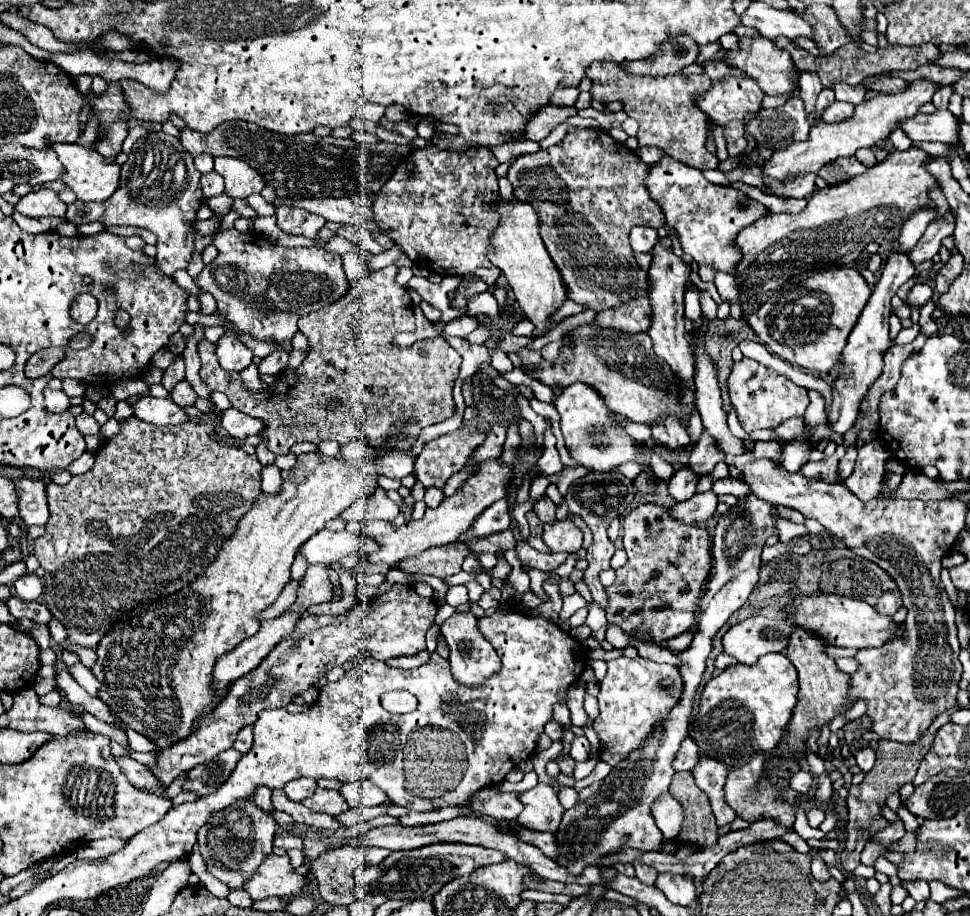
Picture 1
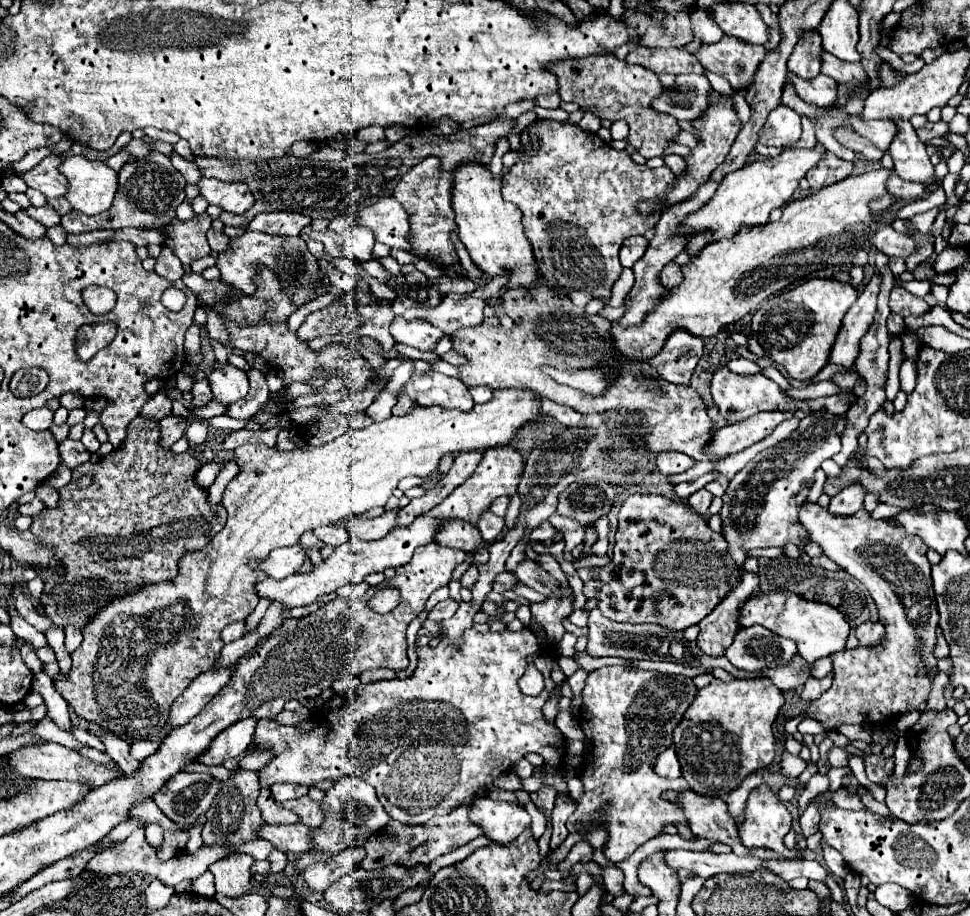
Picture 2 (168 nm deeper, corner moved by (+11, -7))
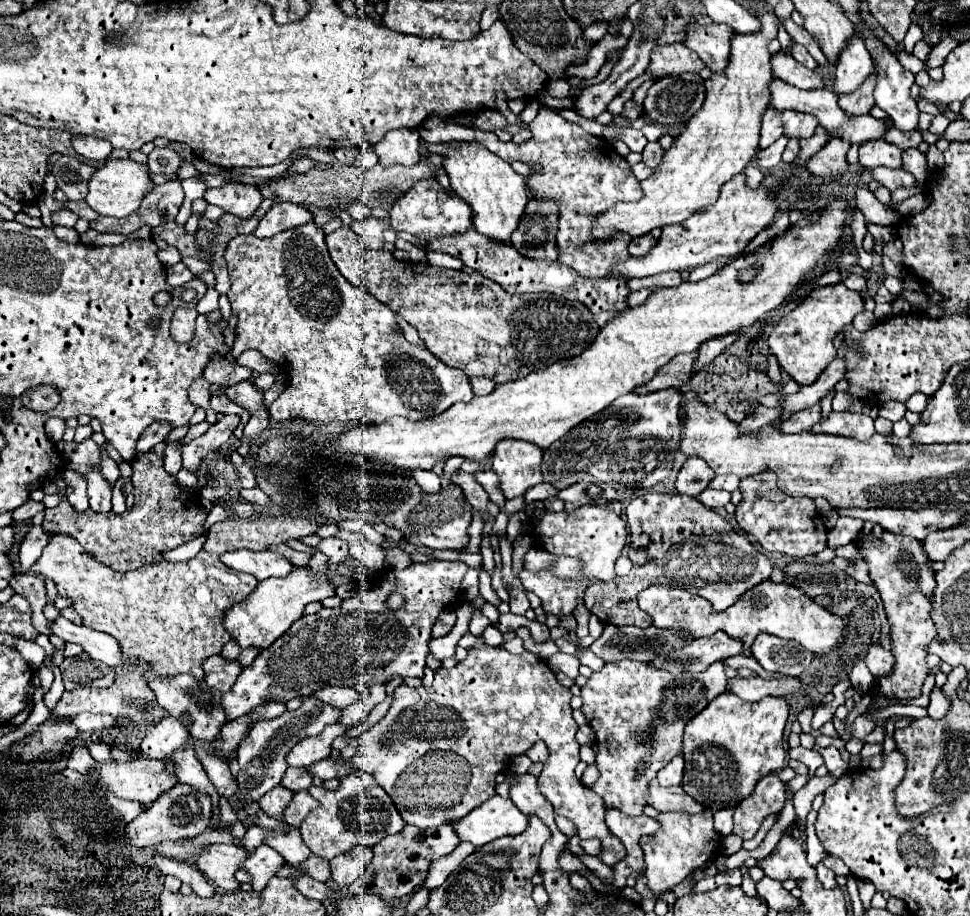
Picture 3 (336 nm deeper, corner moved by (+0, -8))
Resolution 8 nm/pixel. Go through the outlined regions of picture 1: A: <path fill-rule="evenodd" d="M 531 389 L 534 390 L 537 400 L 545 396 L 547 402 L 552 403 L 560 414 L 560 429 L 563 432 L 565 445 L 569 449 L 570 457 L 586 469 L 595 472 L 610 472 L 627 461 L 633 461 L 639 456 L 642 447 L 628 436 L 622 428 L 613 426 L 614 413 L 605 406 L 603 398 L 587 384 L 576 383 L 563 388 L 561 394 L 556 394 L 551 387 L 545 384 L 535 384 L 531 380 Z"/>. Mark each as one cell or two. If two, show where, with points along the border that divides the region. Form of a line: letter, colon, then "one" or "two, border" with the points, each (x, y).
A: one

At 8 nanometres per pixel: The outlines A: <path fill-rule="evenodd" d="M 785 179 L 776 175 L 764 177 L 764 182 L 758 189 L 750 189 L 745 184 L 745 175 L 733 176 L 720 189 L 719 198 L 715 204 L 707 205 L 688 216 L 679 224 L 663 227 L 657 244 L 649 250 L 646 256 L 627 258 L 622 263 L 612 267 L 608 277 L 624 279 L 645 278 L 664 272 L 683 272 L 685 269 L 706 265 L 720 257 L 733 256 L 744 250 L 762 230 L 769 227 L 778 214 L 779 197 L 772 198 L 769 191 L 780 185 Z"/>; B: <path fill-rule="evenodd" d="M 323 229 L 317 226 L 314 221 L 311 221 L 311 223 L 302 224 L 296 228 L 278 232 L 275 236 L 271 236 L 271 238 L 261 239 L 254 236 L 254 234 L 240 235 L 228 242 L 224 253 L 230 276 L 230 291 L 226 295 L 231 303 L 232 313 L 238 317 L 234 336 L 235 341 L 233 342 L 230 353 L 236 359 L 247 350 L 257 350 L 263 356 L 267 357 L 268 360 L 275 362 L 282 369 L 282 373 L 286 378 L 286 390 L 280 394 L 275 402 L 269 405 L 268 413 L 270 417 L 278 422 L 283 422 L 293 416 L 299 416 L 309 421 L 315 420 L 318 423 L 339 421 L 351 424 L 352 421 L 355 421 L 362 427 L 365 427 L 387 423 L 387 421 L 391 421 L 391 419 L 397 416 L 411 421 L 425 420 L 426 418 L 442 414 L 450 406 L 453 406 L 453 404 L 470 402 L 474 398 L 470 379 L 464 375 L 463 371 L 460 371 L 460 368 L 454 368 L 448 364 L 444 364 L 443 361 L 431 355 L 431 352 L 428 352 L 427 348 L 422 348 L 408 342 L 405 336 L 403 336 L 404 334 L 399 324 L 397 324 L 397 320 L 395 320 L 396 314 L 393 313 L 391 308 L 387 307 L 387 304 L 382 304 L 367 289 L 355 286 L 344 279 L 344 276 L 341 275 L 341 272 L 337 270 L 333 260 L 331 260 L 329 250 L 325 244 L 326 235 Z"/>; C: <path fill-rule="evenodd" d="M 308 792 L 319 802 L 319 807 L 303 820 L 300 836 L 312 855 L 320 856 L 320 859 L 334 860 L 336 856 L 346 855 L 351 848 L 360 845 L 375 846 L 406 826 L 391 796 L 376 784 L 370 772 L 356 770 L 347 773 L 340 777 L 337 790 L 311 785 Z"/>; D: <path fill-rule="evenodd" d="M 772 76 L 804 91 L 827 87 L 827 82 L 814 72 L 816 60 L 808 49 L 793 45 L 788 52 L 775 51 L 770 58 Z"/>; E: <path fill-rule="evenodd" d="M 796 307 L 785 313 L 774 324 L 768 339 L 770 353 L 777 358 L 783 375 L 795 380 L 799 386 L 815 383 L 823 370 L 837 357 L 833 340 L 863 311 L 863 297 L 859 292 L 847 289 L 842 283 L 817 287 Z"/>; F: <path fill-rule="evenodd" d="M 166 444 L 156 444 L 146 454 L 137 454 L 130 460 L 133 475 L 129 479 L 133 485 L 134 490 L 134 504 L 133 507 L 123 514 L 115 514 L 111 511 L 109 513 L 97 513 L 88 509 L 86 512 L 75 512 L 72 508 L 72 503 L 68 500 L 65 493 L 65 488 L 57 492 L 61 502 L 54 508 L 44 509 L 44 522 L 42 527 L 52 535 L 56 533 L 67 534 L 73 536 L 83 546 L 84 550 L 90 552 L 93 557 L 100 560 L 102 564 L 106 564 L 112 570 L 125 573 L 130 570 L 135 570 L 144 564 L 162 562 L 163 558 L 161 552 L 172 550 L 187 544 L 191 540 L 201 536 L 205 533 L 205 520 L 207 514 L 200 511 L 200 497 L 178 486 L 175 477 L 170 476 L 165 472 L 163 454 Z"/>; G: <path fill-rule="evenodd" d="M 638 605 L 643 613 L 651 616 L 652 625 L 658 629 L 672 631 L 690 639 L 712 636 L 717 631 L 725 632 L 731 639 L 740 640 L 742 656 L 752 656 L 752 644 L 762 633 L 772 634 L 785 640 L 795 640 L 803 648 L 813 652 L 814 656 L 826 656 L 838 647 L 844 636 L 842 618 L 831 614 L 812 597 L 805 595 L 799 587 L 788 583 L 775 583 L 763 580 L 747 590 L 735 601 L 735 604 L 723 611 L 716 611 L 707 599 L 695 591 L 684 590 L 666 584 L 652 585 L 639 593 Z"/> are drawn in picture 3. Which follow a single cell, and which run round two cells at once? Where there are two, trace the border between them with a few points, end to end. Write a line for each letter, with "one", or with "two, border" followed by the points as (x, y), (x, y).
A: one
B: one
C: one
D: two, border (788, 51), (792, 57), (804, 66), (813, 69)
E: one
F: one
G: one

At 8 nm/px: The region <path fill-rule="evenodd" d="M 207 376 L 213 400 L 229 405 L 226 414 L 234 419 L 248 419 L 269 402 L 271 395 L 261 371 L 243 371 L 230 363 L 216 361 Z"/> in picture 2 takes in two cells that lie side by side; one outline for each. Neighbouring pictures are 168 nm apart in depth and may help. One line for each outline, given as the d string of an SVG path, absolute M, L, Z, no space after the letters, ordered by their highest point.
M216 361L213 364L214 369L207 376L210 388L212 388L213 400L228 405L241 401L249 391L247 371L230 363Z
M248 371L249 391L239 402L229 404L226 414L234 419L248 419L269 402L271 395L261 371Z

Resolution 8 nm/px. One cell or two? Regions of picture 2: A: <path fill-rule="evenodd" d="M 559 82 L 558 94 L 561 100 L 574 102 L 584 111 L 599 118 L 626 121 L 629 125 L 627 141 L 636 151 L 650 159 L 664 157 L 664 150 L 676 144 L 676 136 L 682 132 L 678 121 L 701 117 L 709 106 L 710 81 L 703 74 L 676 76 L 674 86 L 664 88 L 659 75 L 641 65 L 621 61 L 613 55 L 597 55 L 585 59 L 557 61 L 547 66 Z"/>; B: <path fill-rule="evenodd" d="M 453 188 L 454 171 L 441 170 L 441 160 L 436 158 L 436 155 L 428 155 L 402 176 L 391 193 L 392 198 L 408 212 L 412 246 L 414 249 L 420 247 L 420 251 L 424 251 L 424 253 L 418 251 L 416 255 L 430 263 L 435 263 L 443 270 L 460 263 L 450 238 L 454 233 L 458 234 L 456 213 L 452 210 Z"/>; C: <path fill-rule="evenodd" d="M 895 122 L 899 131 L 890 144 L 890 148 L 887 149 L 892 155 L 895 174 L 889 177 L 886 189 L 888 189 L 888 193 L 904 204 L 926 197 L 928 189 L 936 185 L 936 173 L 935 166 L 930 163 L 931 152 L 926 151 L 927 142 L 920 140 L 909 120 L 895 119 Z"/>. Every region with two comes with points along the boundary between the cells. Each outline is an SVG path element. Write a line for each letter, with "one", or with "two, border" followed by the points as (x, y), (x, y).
A: two, border (665, 88), (651, 102), (651, 106), (661, 113), (669, 114), (677, 121)
B: one
C: two, border (895, 174), (897, 173), (904, 179), (919, 182), (927, 189)

